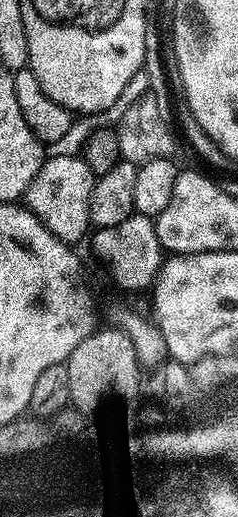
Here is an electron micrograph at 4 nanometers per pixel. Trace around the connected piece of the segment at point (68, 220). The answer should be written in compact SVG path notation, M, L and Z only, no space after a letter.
M81 155L52 156L43 159L36 178L32 178L28 189L28 207L36 218L56 238L65 244L77 245L77 240L91 231L90 199L94 189L95 174Z

